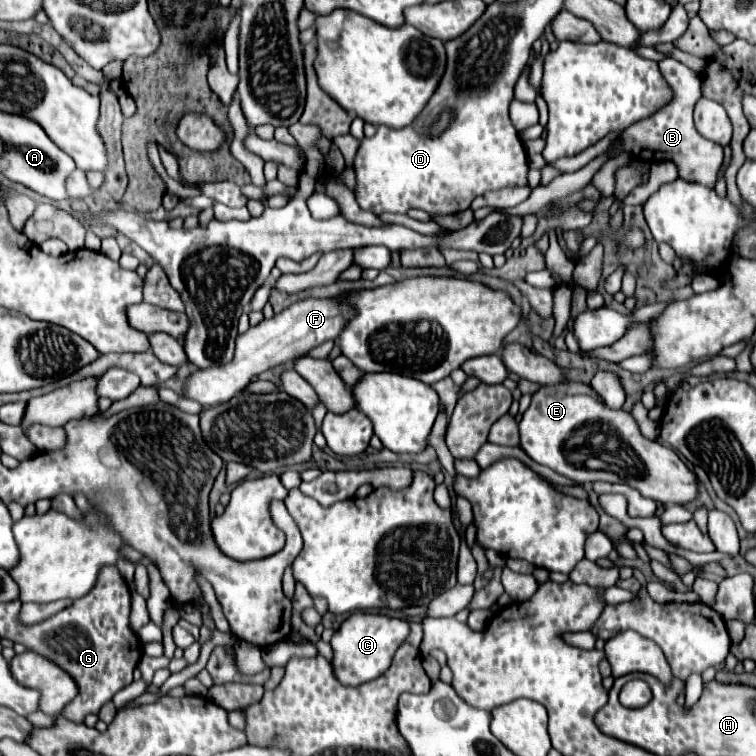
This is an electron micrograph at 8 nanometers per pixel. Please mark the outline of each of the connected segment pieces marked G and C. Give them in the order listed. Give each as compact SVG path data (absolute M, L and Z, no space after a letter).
M105 566L101 568L93 590L83 598L77 598L69 608L33 626L15 624L13 628L5 630L5 634L11 642L19 642L27 650L53 660L53 664L65 668L65 672L73 676L79 692L61 714L67 720L83 724L87 714L97 714L103 704L107 704L121 688L133 682L133 670L139 664L143 652L135 632L129 628L129 610L131 594L125 580L115 566Z
M353 612L331 638L331 648L333 648L331 666L337 680L345 686L361 686L381 676L389 668L395 650L405 642L407 634L409 634L407 620L381 613Z

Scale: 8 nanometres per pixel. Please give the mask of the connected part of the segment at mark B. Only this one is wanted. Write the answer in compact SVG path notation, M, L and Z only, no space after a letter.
M665 58L659 62L659 70L669 86L675 90L675 100L629 128L625 128L609 146L609 158L615 158L623 152L631 154L637 160L645 162L673 162L677 166L677 174L683 180L705 184L707 188L715 188L717 172L723 164L723 148L711 140L705 140L693 126L693 106L701 98L701 76L689 70L685 64Z

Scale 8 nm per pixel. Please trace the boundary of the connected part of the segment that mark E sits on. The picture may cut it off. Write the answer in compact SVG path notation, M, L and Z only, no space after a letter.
M565 380L557 388L539 388L519 422L519 434L529 458L573 482L623 482L661 504L683 504L697 498L695 476L675 450L647 440L629 412L605 408L605 402L585 382Z

